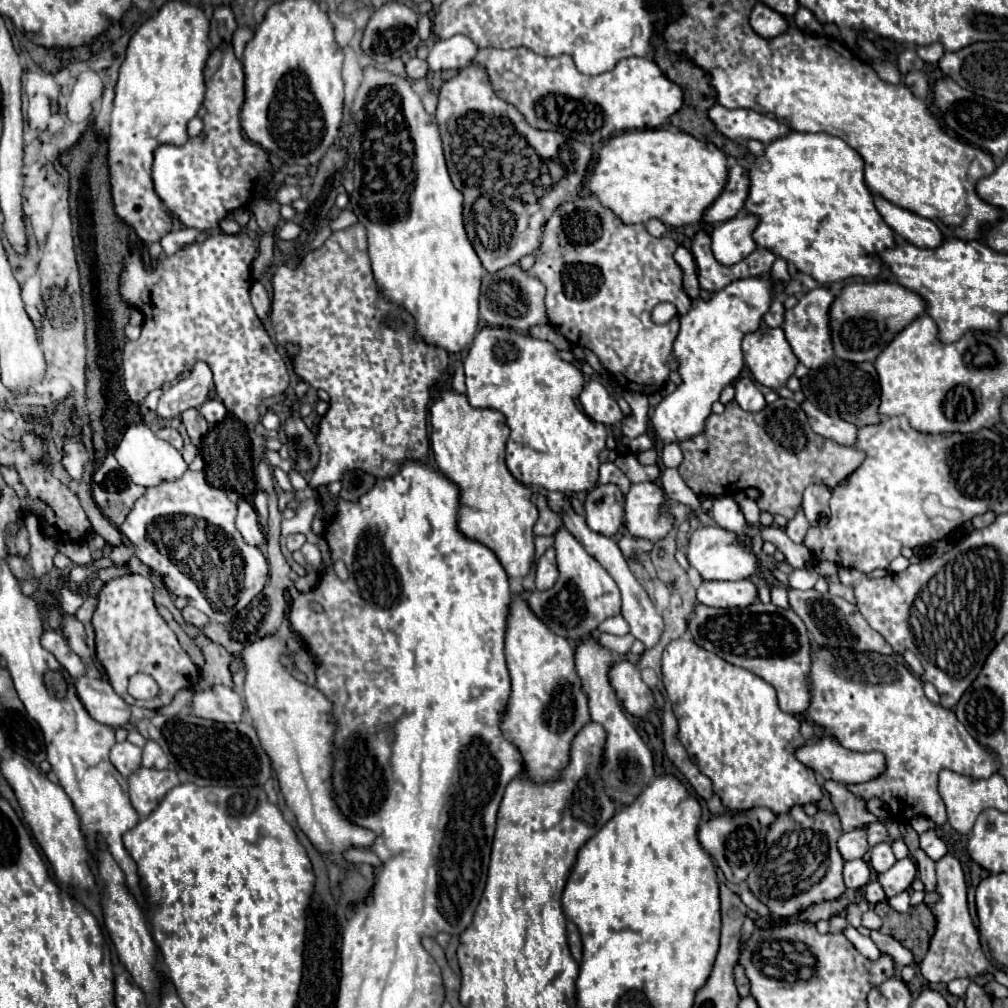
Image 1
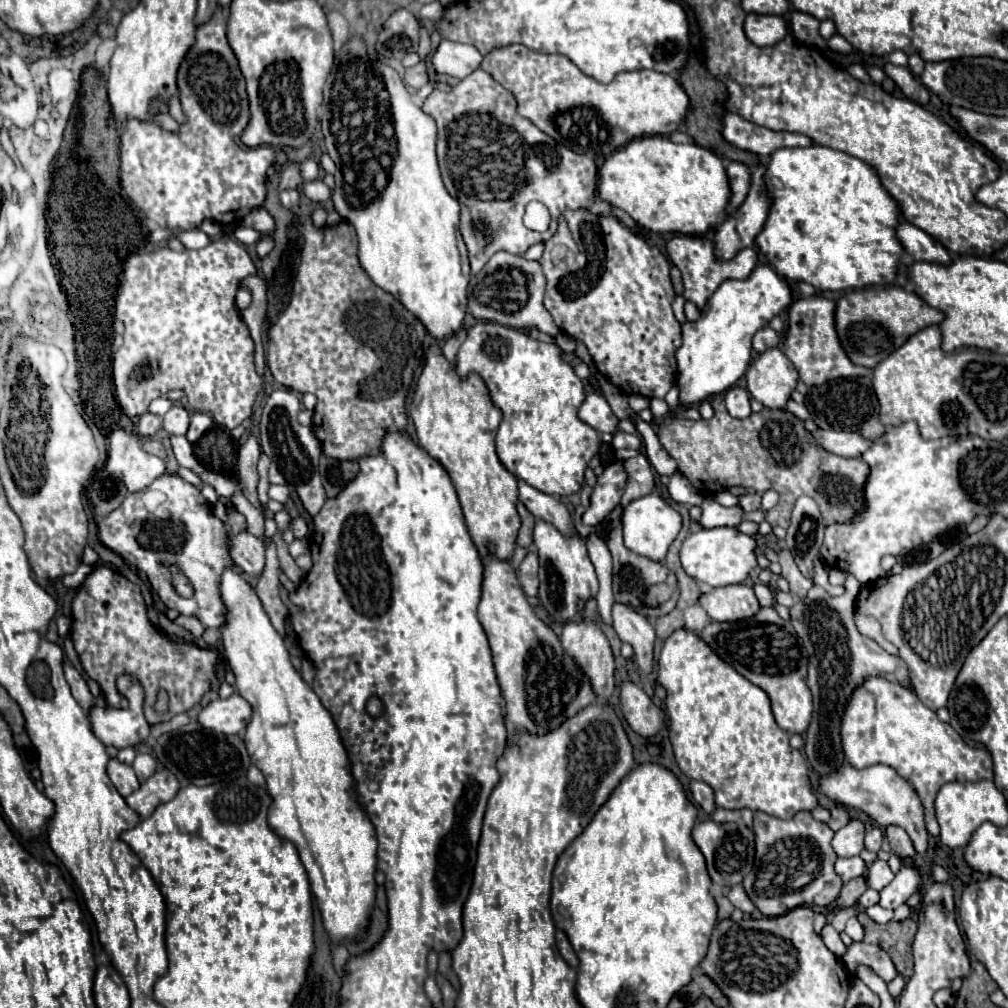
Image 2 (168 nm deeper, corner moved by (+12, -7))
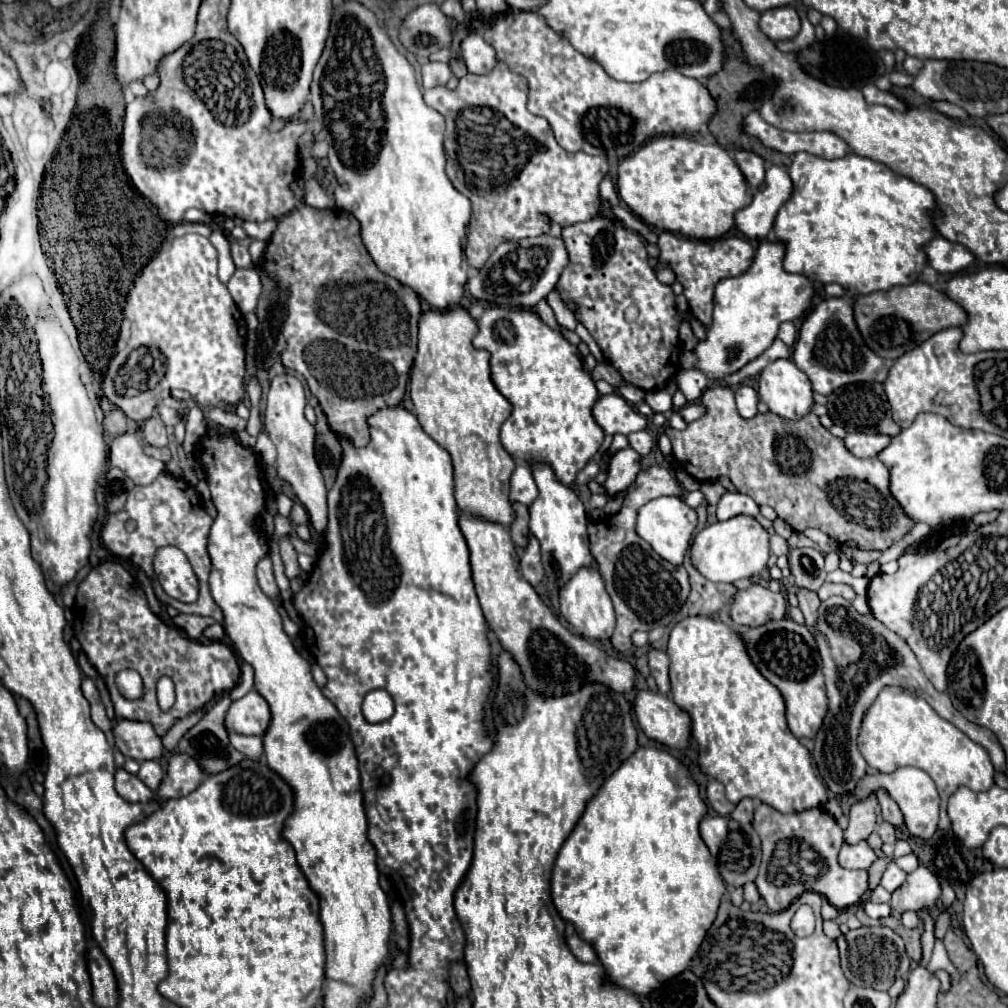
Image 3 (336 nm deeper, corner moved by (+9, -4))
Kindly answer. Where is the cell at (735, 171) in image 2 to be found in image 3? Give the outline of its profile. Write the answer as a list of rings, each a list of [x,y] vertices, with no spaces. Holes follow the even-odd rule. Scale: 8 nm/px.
[[[745,150],[735,152],[733,158],[735,158],[739,170],[743,172],[749,188],[751,188],[751,190],[757,190],[759,184],[763,182],[763,178],[765,178],[765,166],[763,166],[765,162],[763,162],[763,158],[759,158],[759,156],[753,154],[753,152],[745,152]]]

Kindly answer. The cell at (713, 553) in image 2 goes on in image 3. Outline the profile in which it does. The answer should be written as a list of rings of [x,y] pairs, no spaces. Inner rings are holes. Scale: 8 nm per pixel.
[[[735,516],[725,522],[715,522],[703,528],[691,544],[693,566],[713,582],[737,582],[741,578],[757,576],[765,570],[769,560],[769,534],[755,520],[747,516]]]

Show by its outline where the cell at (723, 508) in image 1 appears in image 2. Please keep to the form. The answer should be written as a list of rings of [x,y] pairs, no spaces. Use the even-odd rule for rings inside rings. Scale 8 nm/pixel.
[[[704,501],[702,503],[702,519],[700,525],[706,529],[712,527],[736,527],[744,519],[744,509],[740,505],[736,507],[724,507],[716,501]]]

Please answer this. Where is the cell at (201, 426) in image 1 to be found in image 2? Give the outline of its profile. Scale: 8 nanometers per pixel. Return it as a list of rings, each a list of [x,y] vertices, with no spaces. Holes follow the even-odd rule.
[[[172,405],[172,409],[164,415],[164,431],[168,435],[186,435],[190,423],[190,415],[182,405]]]

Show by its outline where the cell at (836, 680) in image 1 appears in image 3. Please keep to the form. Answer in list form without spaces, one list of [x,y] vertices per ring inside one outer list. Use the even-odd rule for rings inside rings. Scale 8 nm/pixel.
[[[885,686],[865,712],[857,744],[869,768],[877,772],[893,772],[901,766],[915,766],[933,778],[941,796],[941,830],[949,830],[947,800],[959,786],[969,786],[975,792],[983,792],[993,786],[995,768],[987,750],[941,718],[923,698],[911,692],[907,694],[895,686]]]

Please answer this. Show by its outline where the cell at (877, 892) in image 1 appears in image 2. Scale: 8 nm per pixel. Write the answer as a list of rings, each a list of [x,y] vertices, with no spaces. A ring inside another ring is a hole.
[[[866,889],[866,891],[862,893],[862,897],[858,899],[858,905],[860,905],[862,909],[866,909],[866,907],[870,907],[870,905],[876,905],[878,901],[880,901],[878,891],[874,891],[874,889]]]

